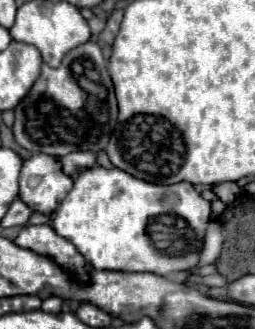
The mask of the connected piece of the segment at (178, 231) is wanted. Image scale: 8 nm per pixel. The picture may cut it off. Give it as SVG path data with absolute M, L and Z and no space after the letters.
M96 165L76 177L72 191L56 209L52 227L72 241L94 269L152 271L166 277L198 265L208 219L210 203L192 183L152 185L122 169Z

